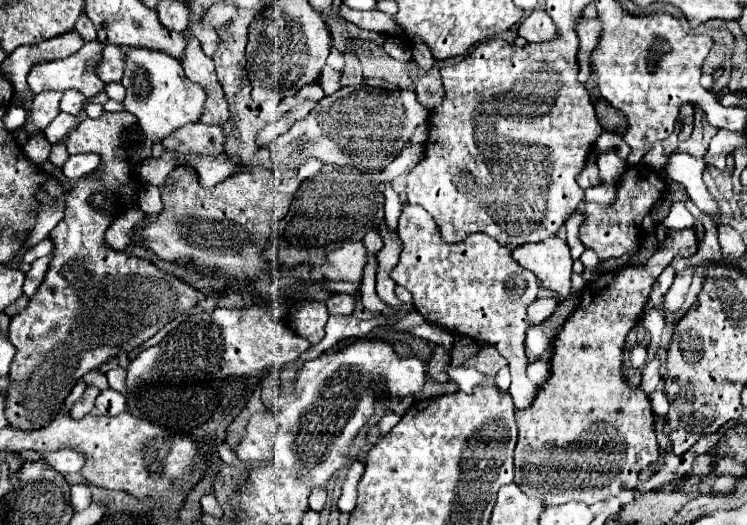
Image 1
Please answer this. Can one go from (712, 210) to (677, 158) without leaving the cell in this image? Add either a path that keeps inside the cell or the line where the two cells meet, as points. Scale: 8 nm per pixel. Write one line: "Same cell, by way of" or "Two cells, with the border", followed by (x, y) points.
Same cell, by way of (693, 184)

